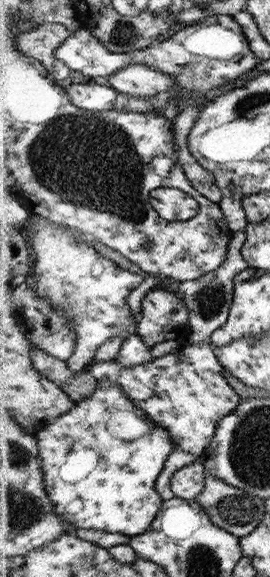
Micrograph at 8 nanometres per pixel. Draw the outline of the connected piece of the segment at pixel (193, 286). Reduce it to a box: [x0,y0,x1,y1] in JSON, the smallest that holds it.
[176,231,250,343]

